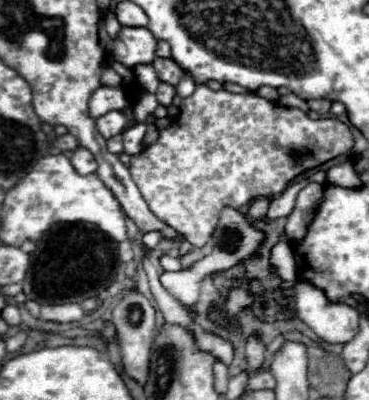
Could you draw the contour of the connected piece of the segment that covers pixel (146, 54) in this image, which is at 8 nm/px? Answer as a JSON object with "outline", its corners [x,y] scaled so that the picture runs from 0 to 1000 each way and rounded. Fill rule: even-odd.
{"outline":[[[328,68],[317,98],[301,108],[306,143],[339,168],[393,163],[420,153],[425,98],[393,68]]]}

